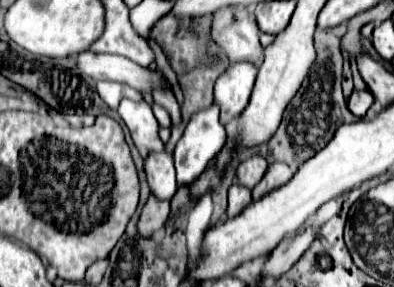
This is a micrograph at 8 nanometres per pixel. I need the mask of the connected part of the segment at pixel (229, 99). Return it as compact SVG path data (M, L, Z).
M236 63L218 77L214 87L214 103L220 107L220 121L224 125L238 117L248 105L256 71L258 69L250 63Z

